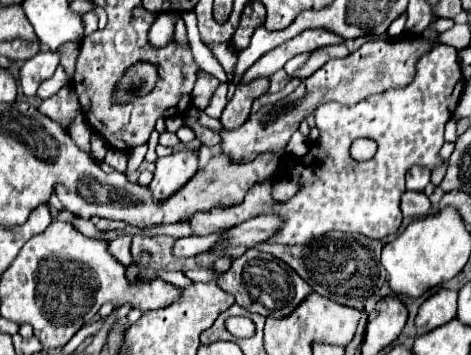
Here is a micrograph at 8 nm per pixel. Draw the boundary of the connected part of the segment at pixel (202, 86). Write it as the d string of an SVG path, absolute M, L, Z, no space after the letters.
M200 72L198 78L196 78L196 86L192 90L192 104L196 108L204 110L208 106L208 102L210 102L210 96L216 90L216 86L218 86L218 80L214 76L210 76L206 72Z

